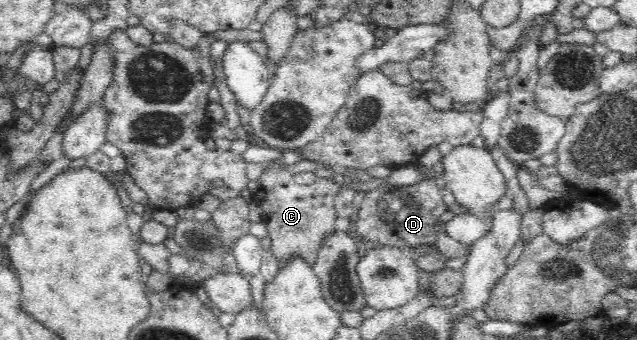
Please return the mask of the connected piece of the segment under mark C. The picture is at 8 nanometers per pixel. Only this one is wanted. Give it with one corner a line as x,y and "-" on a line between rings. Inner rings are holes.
302,160
294,166
275,165
264,170
257,180
259,189
255,192
253,202
263,210
261,221
265,222
268,228
268,236
271,238
270,253
278,261
279,269
295,256
313,265
317,261
322,239
335,230
337,215
334,198
342,186
333,177
318,177
310,185
296,183
293,175
305,171
316,171
316,163

